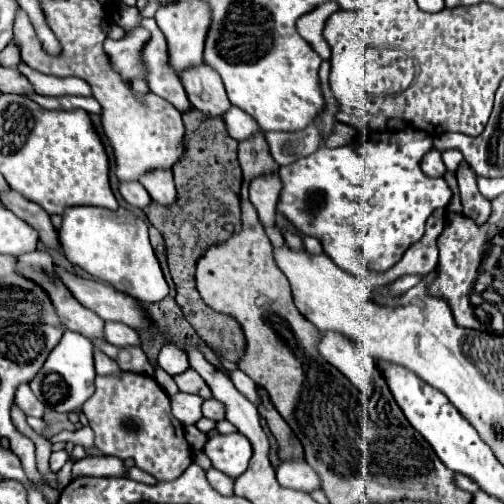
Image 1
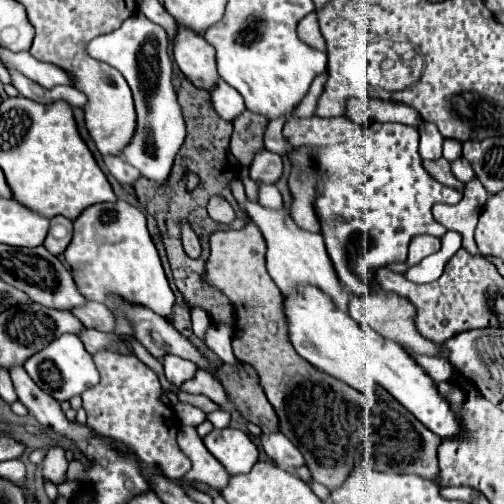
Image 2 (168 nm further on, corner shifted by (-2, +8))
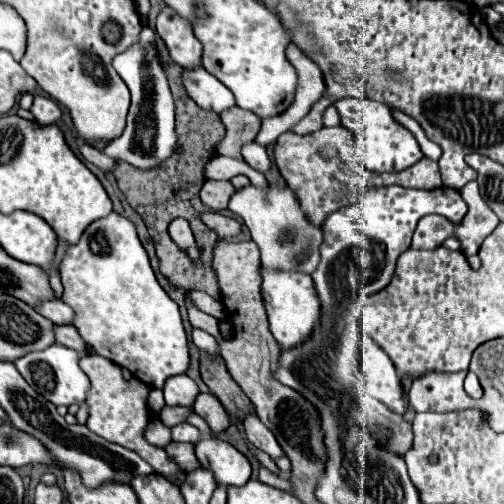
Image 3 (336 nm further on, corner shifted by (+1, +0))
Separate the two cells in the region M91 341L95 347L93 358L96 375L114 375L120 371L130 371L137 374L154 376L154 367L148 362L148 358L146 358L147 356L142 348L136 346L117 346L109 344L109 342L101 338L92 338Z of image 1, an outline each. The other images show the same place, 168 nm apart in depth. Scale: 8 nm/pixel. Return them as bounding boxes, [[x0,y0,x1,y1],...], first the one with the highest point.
[[91,338,154,376],[93,349,120,375]]

